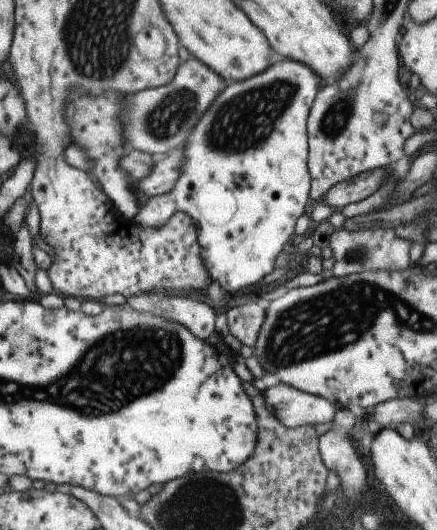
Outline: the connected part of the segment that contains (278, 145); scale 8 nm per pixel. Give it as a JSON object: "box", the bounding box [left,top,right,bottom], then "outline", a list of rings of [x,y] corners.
{"box":[135,60,320,293],"outline":[[[282,60],[276,62],[274,66],[270,66],[268,70],[264,70],[262,74],[248,78],[244,82],[238,82],[234,86],[226,88],[226,94],[222,94],[222,98],[218,98],[218,102],[214,102],[214,110],[206,113],[201,121],[197,124],[197,128],[185,142],[184,147],[187,148],[187,157],[183,166],[183,176],[180,177],[177,187],[170,194],[150,197],[149,201],[141,208],[141,212],[137,214],[135,220],[143,227],[161,227],[169,222],[169,220],[180,212],[189,214],[196,226],[198,226],[198,238],[202,248],[202,256],[205,260],[207,269],[213,278],[226,291],[232,293],[244,286],[252,286],[256,284],[260,278],[266,278],[270,272],[274,270],[280,254],[284,252],[284,248],[288,246],[288,238],[296,233],[298,219],[306,212],[308,202],[311,198],[312,178],[309,169],[309,114],[316,94],[320,90],[320,76],[304,62],[296,62],[296,60]]]}

